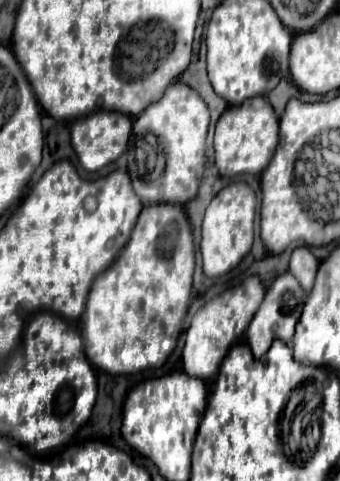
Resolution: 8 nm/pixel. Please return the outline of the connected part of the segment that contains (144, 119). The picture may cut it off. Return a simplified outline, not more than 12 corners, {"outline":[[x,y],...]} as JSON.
{"outline":[[182,82],[134,122],[142,204],[186,204],[206,166],[210,112]]}

